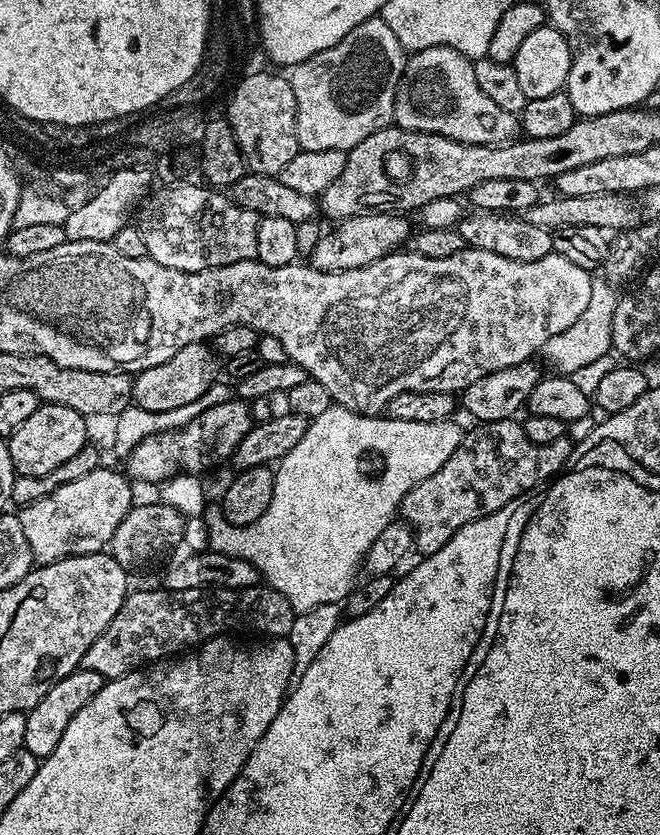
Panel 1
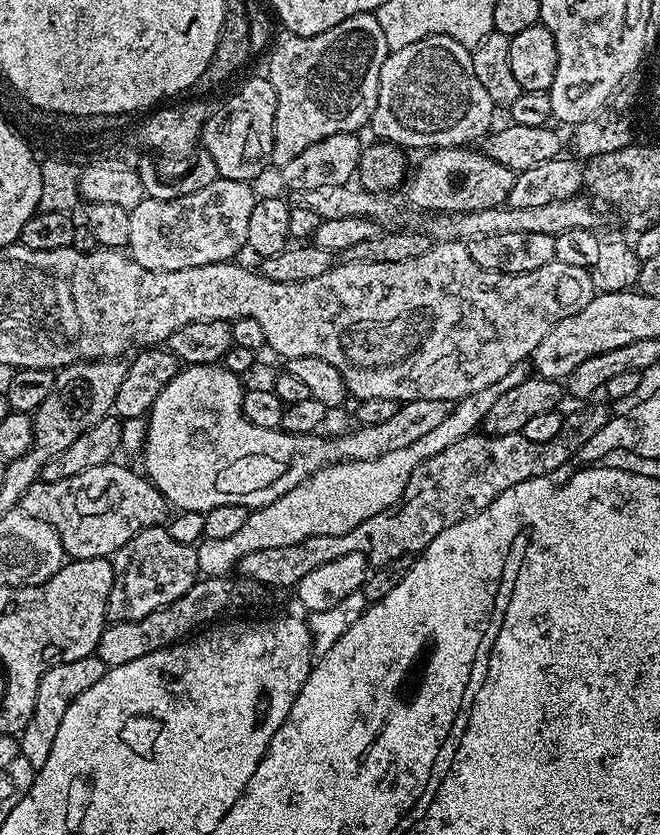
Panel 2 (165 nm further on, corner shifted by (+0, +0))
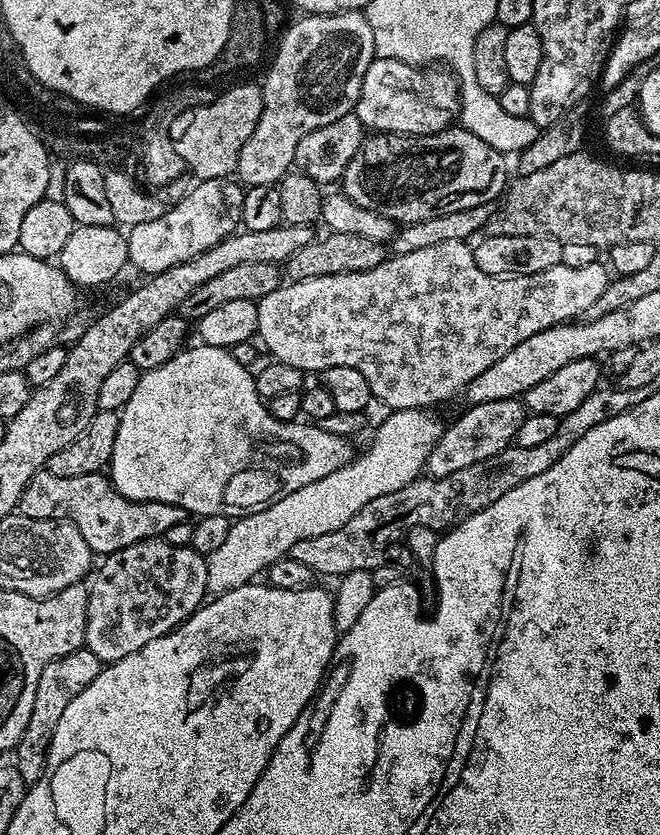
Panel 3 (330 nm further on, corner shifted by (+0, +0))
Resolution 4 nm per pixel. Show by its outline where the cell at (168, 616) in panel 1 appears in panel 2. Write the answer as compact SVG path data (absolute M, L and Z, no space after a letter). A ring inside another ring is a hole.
M231 575L197 579L196 584L190 586L190 590L182 594L182 598L170 602L170 606L162 606L162 610L154 610L154 614L146 614L146 618L109 623L98 638L94 655L104 664L105 669L126 666L126 662L134 662L134 658L154 654L163 648L171 648L173 644L179 644L185 638L191 637L197 630L223 621L227 617L224 615L231 608L236 614L244 614L247 608L258 607L270 596L269 589L258 582L243 578L232 579Z

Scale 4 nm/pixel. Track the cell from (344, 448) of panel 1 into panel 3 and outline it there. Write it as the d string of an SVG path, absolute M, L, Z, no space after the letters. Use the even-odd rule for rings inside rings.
M398 408L387 413L389 416L380 424L376 432L376 444L372 444L364 453L357 455L351 464L342 466L342 470L334 470L334 474L326 474L318 482L310 482L310 486L302 486L302 490L294 490L294 494L286 494L278 502L265 508L255 509L241 515L226 534L226 542L214 554L206 557L208 562L208 591L212 594L229 592L243 584L251 584L256 576L263 573L276 560L283 560L291 553L294 542L302 538L318 538L318 534L326 534L330 530L338 530L338 526L346 526L366 502L374 502L382 494L390 494L394 490L402 490L410 481L421 475L422 469L430 458L430 450L443 434L445 425L440 424L436 416L431 416L431 411L423 408Z

